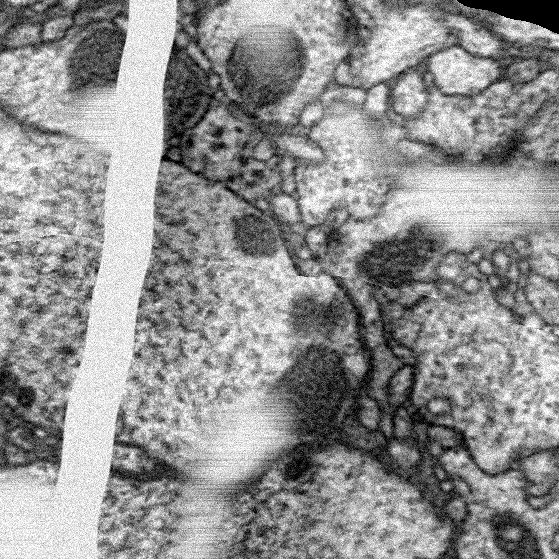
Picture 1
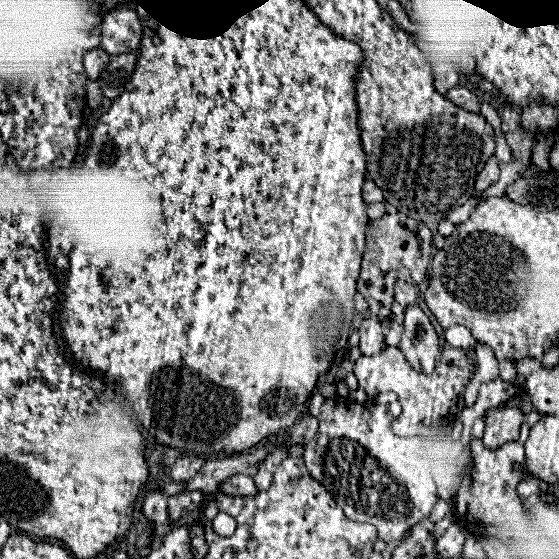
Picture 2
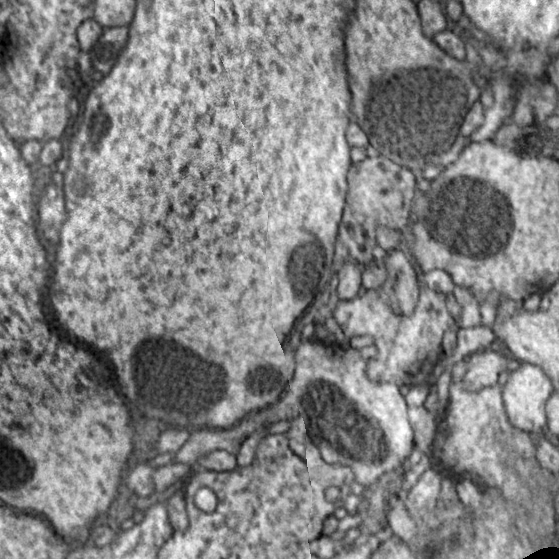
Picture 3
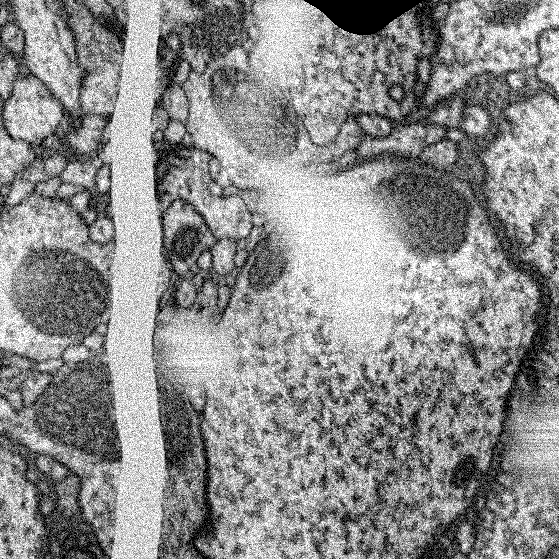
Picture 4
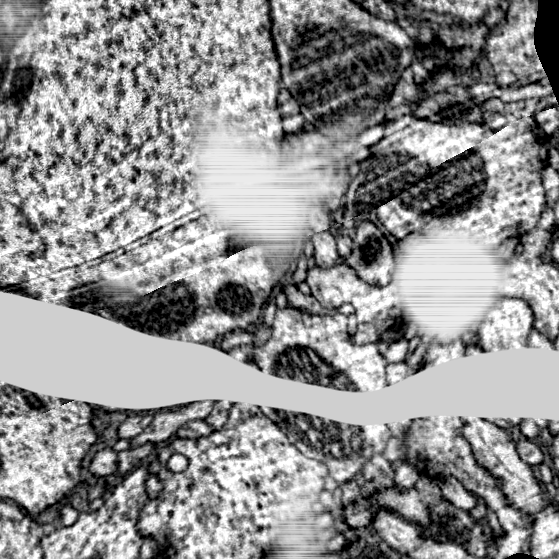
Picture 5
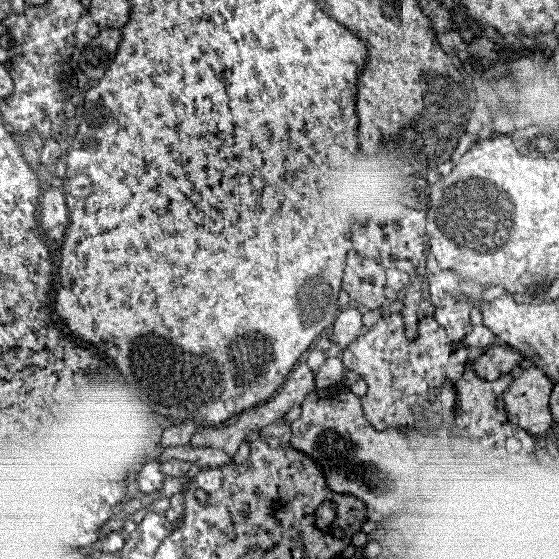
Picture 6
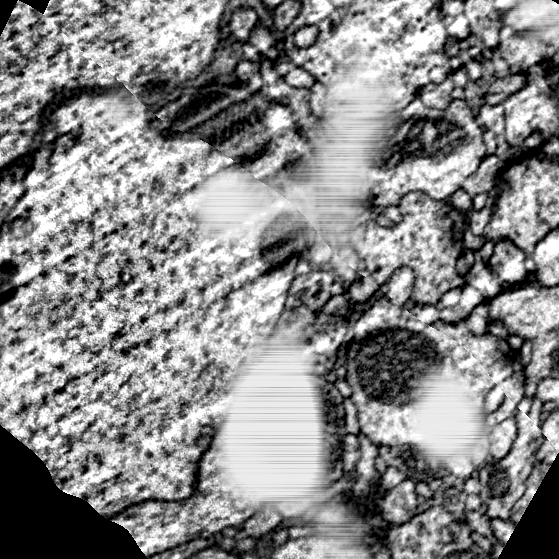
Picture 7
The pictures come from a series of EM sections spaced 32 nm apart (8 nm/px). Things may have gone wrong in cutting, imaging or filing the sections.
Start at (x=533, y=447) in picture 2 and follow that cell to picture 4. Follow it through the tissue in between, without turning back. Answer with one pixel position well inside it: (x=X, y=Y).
(x=32, y=112)

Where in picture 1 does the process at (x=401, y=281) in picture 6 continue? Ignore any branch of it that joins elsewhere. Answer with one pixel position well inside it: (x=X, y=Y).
(x=264, y=150)

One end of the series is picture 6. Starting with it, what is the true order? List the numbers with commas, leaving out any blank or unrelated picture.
6, 1, 7, 3, 2, 5, 4

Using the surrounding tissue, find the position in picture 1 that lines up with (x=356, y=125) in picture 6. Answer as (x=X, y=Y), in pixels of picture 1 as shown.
(x=66, y=135)

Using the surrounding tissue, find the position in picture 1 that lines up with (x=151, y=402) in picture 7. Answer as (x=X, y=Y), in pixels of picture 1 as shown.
(x=18, y=200)

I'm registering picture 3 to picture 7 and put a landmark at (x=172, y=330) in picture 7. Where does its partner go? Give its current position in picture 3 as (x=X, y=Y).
(x=258, y=136)

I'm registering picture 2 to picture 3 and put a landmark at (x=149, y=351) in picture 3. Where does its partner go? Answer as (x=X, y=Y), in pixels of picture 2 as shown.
(x=164, y=377)

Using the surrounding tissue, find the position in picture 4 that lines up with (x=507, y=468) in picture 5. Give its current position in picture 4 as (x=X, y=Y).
(x=40, y=24)

